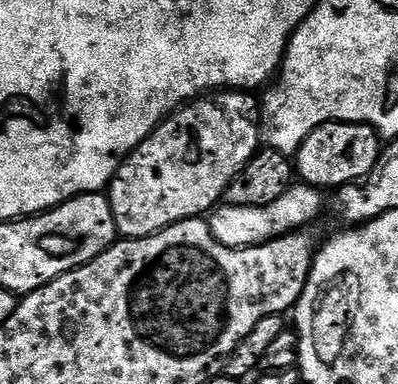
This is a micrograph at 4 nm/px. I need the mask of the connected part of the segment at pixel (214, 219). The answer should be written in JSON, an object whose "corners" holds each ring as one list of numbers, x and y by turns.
{"corners":[[295,183,290,186,276,203,268,203,264,207,232,207,223,204,209,214,210,234,220,242,233,249,247,249,250,245,262,245,285,233,302,231,307,228,309,221,314,221,322,213,321,188,305,183]]}

